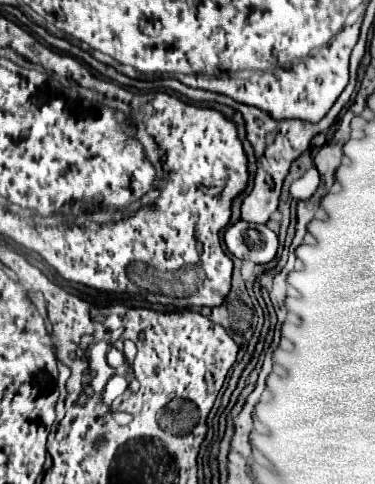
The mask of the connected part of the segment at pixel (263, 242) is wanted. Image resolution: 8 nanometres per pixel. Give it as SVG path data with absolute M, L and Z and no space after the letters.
M244 220L226 228L224 242L230 254L254 264L268 264L278 250L278 236L268 226Z

